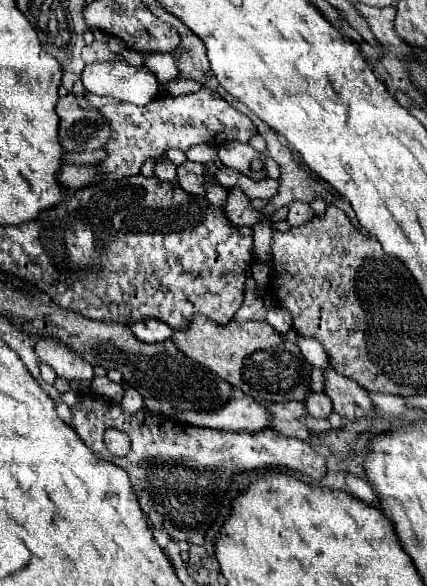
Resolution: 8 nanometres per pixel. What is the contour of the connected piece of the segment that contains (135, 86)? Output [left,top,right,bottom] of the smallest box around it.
[81,53,161,105]

